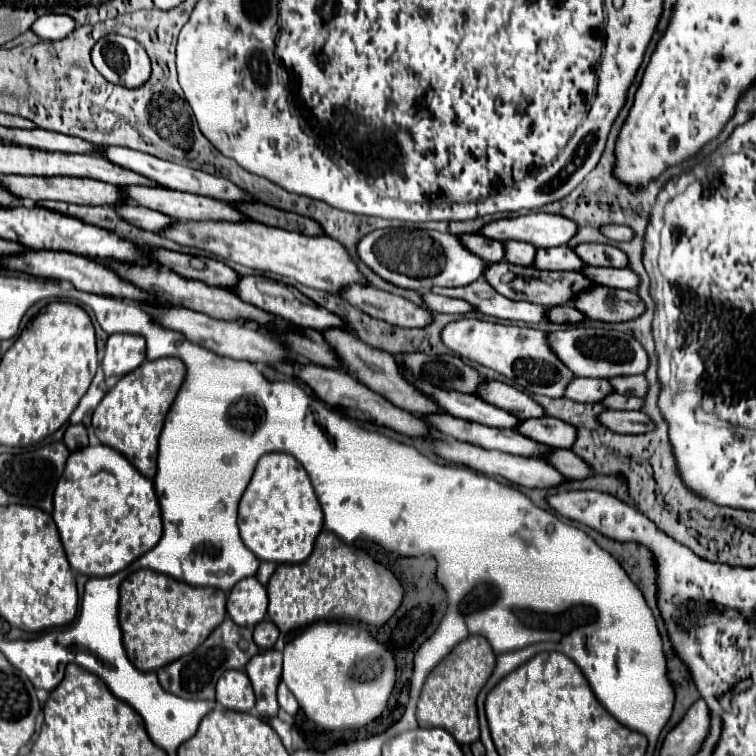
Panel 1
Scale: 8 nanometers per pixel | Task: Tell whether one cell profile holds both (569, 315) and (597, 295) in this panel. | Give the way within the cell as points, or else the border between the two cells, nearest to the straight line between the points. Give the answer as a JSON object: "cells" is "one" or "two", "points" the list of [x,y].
{"cells":"two","points":[[572,304],[573,307],[575,307],[577,311],[580,311],[586,318]]}

